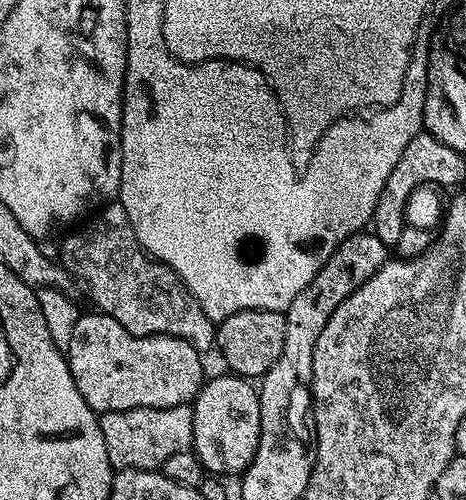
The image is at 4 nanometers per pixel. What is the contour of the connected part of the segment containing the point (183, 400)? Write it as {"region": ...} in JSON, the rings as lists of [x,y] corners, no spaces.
{"region":[[[101,311],[89,312],[83,312],[76,319],[76,328],[72,331],[72,343],[68,343],[64,356],[68,362],[68,372],[72,375],[75,389],[80,391],[80,395],[84,395],[88,407],[92,407],[95,413],[101,415],[108,411],[128,411],[136,407],[156,407],[159,409],[160,407],[190,405],[194,398],[198,396],[204,384],[204,376],[202,377],[202,361],[204,361],[204,357],[197,349],[193,349],[190,342],[179,337],[137,337],[128,332],[124,327],[120,327],[120,323],[116,323],[116,319],[112,319],[108,314]]]}

